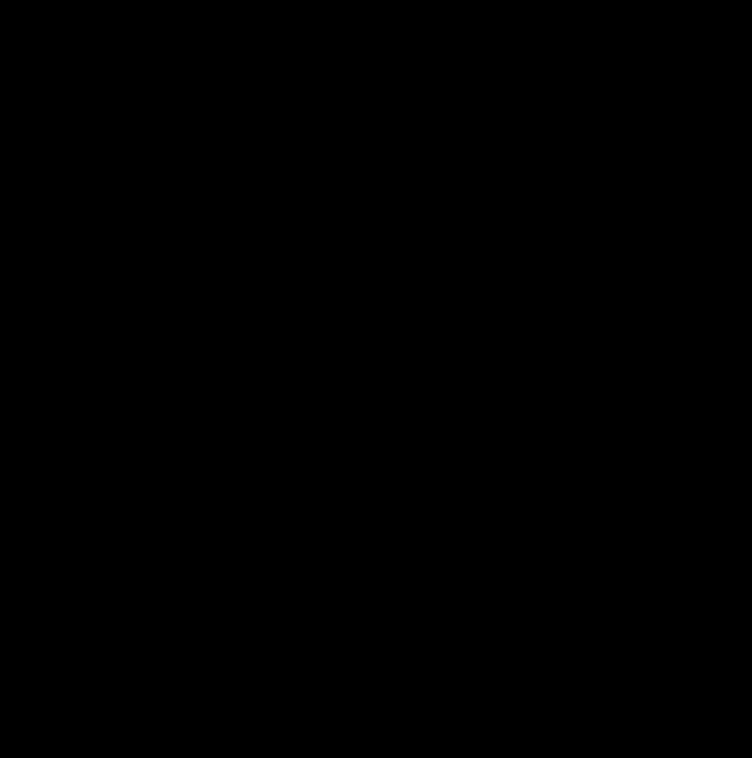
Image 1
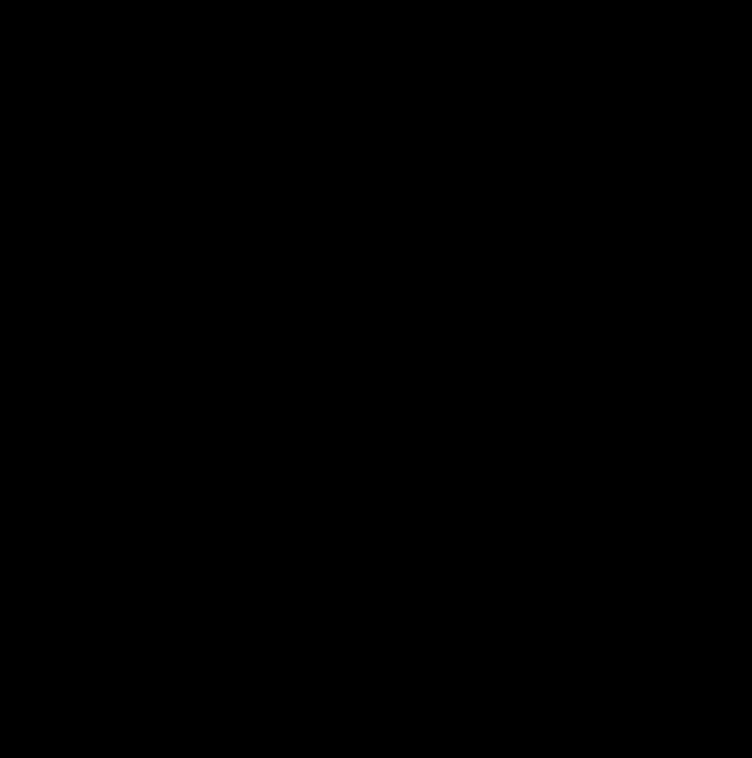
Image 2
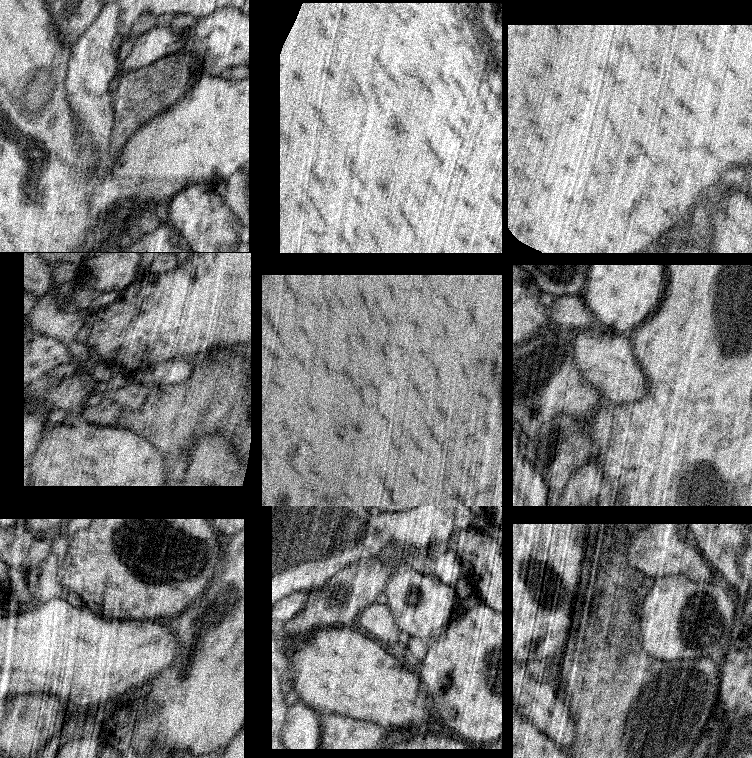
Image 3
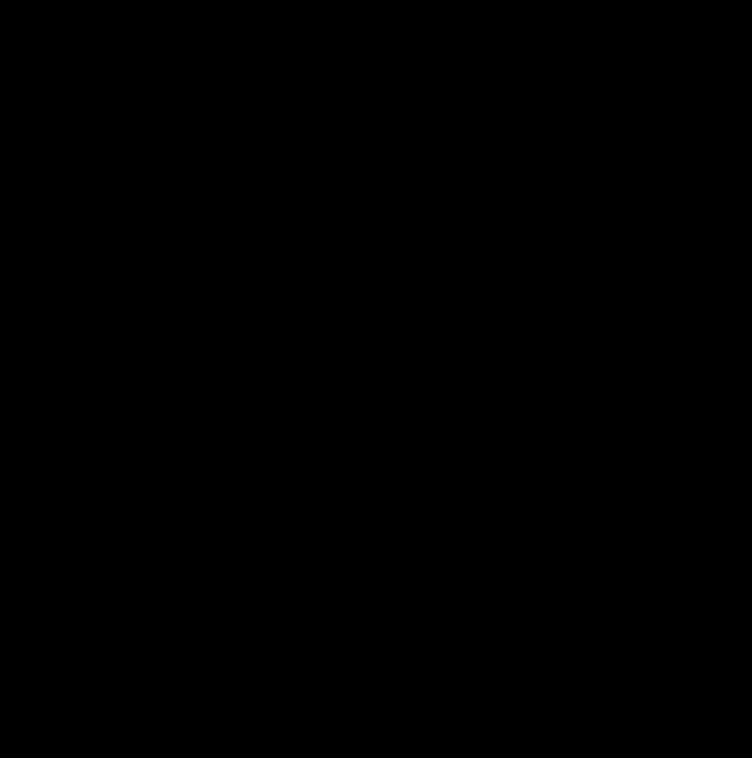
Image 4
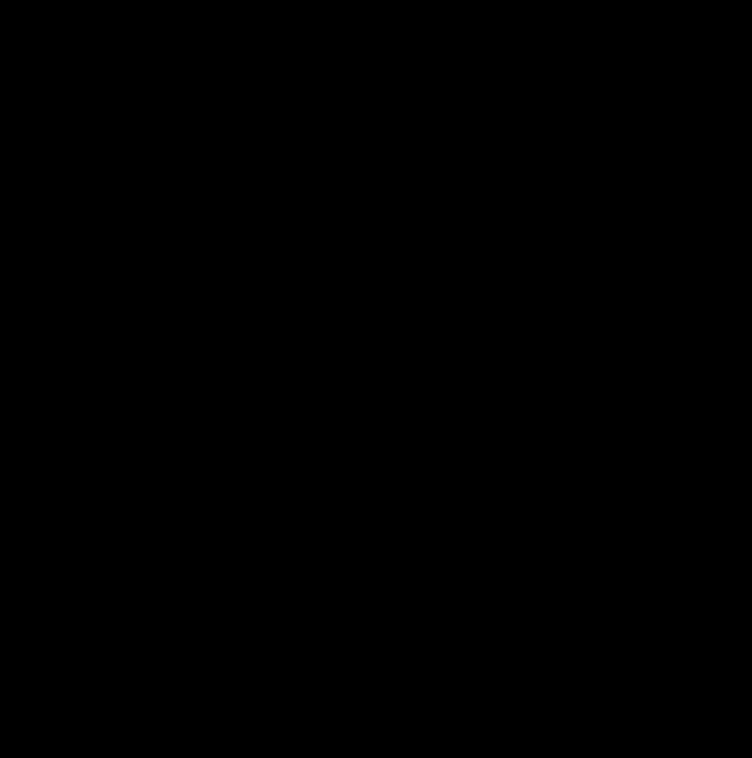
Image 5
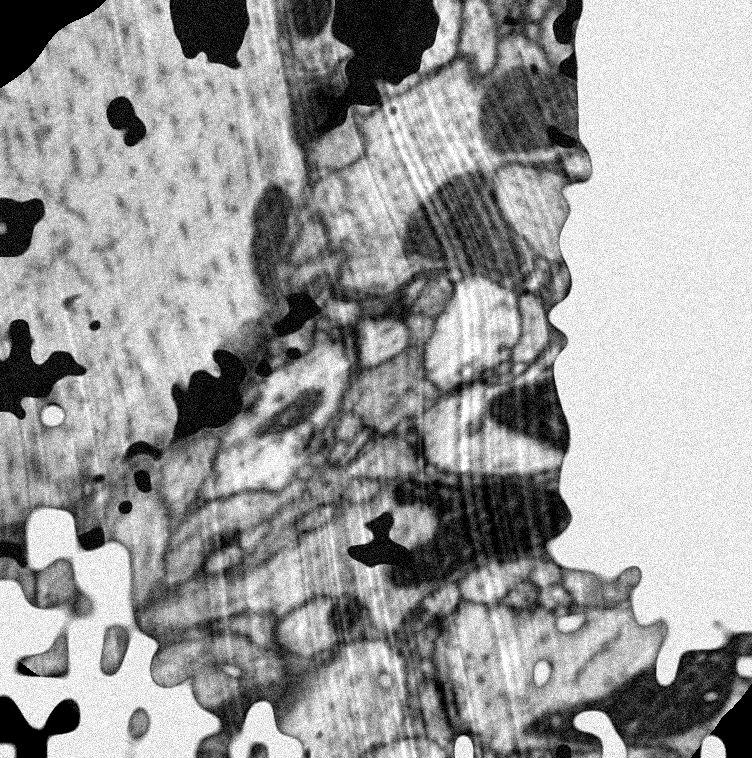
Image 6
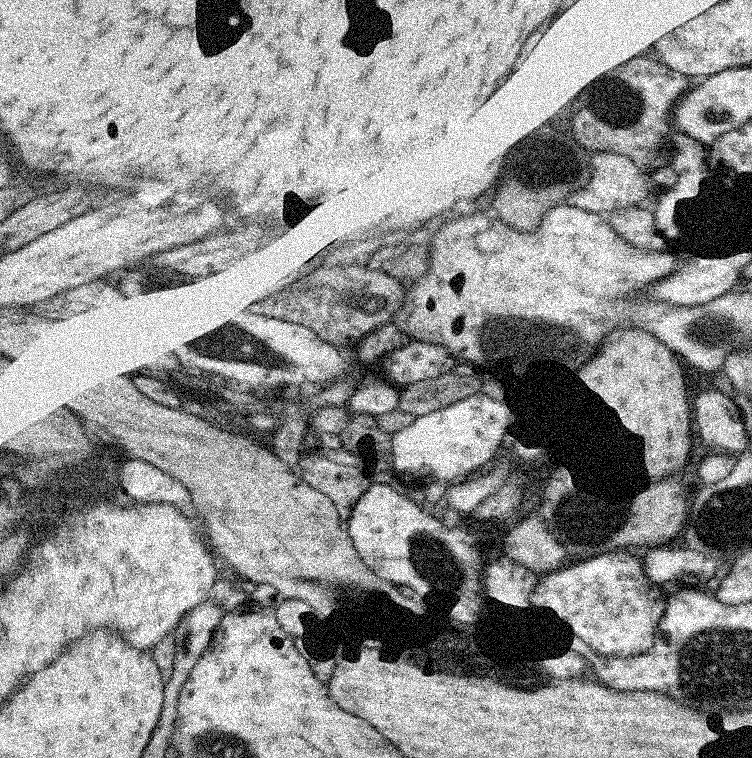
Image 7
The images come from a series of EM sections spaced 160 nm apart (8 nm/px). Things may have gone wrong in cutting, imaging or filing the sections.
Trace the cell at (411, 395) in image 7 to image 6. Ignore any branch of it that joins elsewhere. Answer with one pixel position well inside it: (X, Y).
(439, 288)

